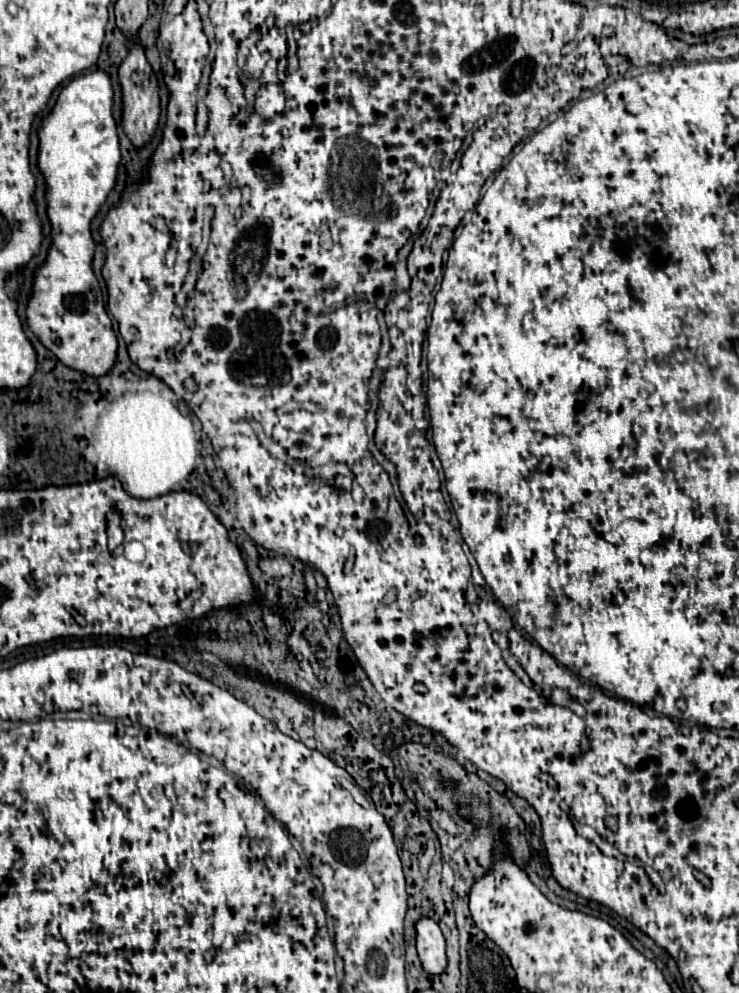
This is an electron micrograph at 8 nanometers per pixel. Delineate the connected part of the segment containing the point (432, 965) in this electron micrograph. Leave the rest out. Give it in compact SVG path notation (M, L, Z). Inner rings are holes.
M423 917L423 921L417 921L417 951L425 973L429 975L445 973L447 969L445 937L439 925L429 917Z

